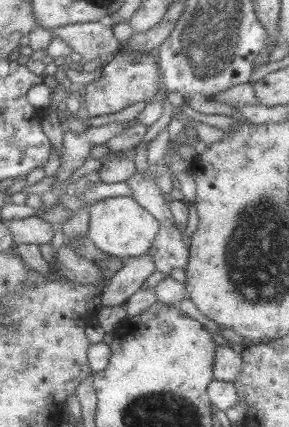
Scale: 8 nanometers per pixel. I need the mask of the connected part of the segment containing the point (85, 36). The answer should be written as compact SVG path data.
M85 22L82 24L63 25L52 28L53 36L57 35L81 55L83 61L94 59L109 60L123 50L123 43L115 38L112 26L106 22Z

